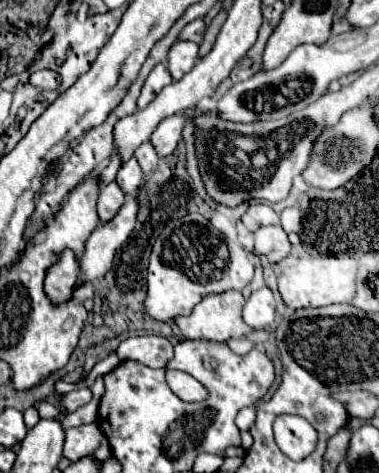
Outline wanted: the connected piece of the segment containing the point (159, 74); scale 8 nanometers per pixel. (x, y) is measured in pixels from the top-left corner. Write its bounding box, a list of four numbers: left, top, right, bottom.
[138,63,172,109]

